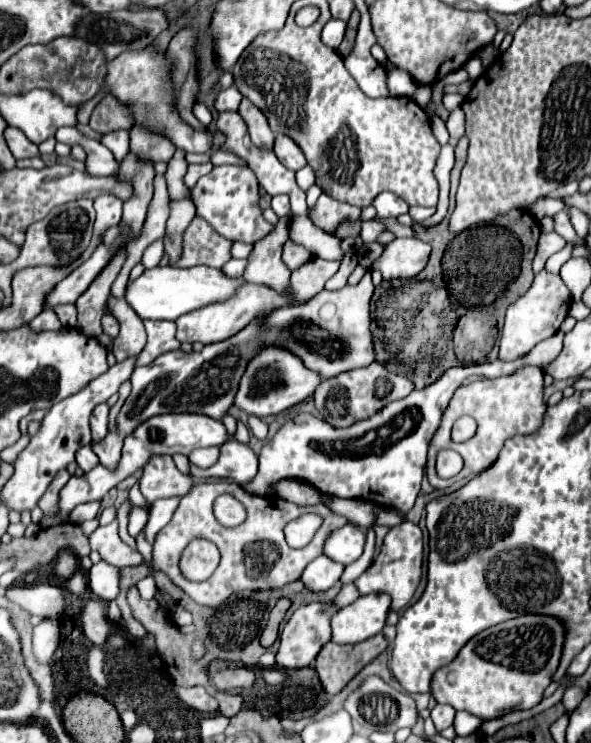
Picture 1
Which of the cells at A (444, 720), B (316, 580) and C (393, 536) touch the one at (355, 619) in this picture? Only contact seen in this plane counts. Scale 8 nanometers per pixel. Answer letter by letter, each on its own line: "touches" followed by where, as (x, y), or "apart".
A: apart
B: apart
C: touches (381, 592)

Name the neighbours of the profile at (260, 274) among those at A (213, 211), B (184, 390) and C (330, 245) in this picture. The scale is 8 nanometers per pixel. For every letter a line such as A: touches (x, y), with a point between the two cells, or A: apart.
A: touches (264, 236)
B: touches (294, 305)
C: touches (290, 227)

